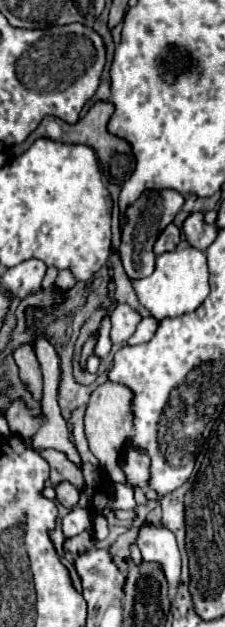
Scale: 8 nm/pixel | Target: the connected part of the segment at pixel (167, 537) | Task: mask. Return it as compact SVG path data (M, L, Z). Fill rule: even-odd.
M140 527L138 533L138 547L142 551L144 561L154 561L162 565L162 573L174 589L180 579L180 553L174 535L164 527Z

